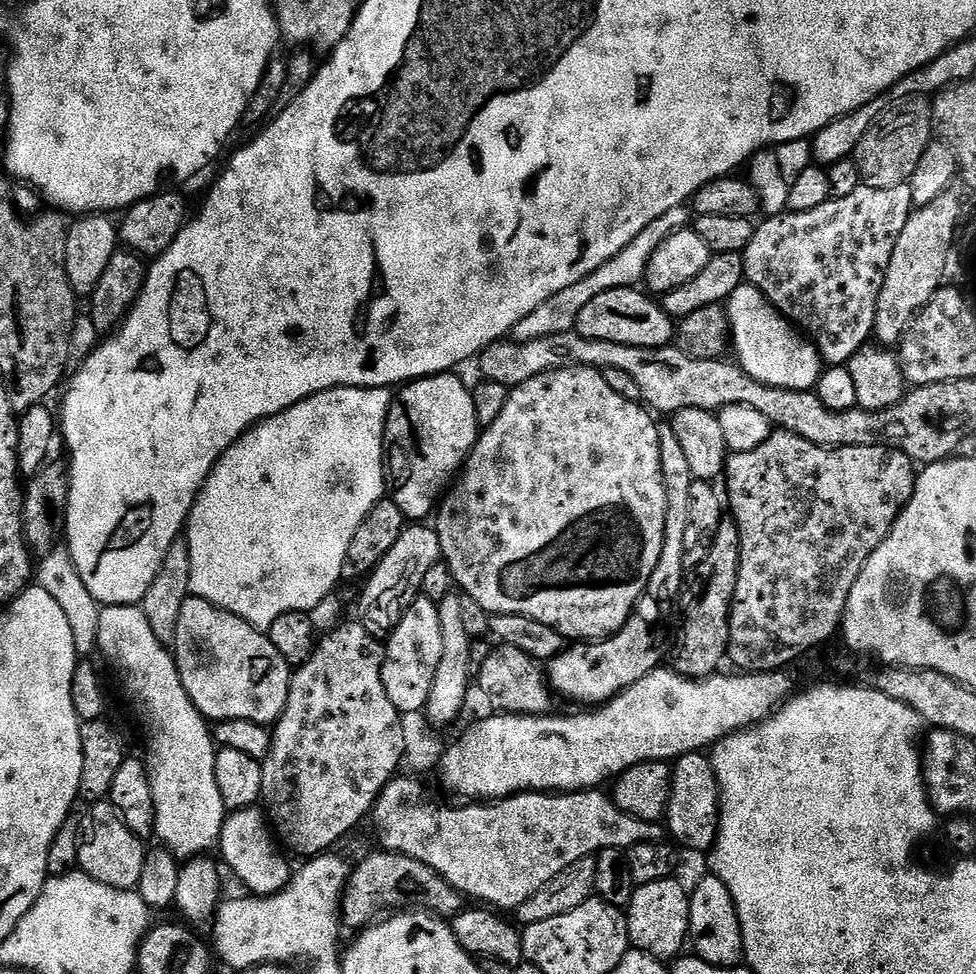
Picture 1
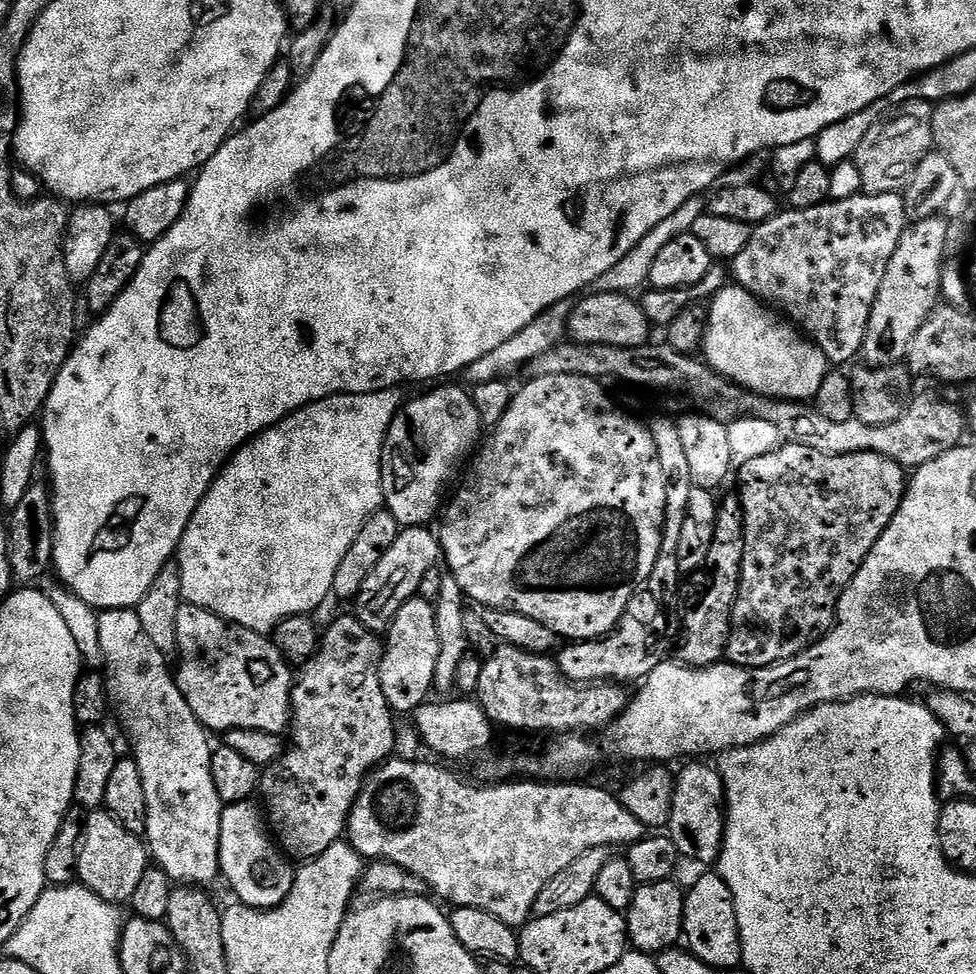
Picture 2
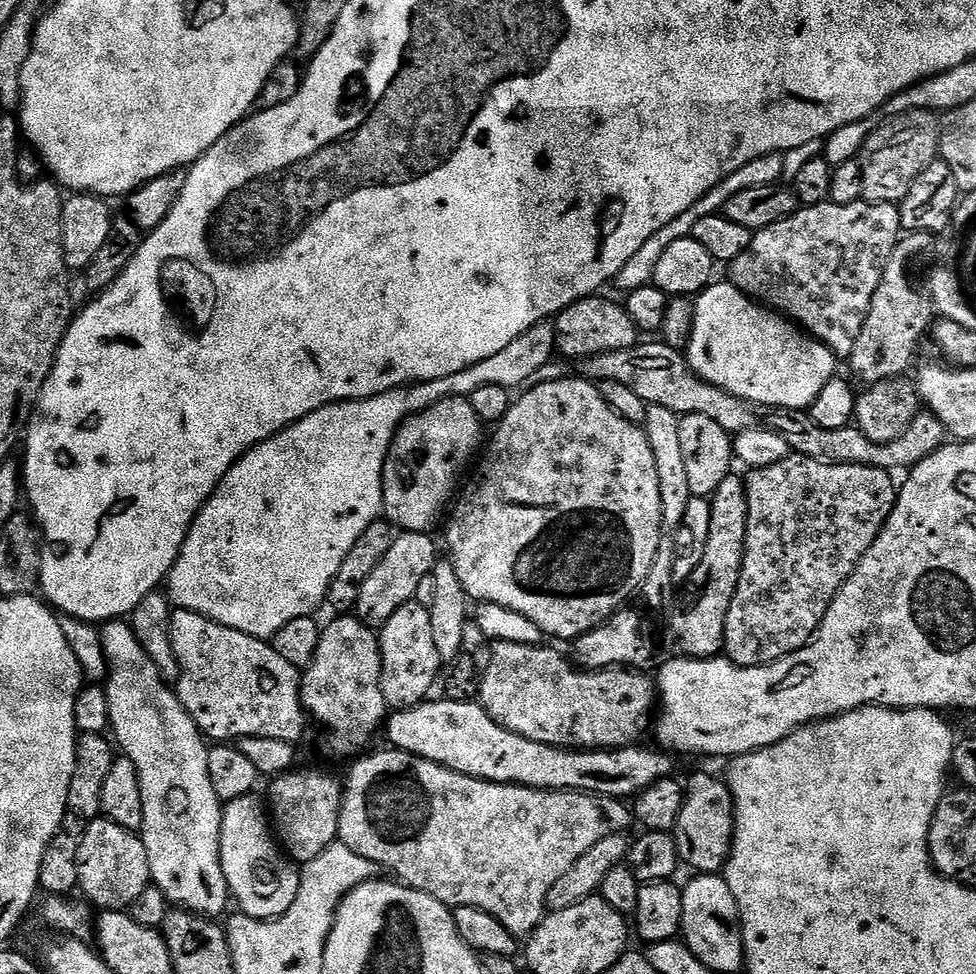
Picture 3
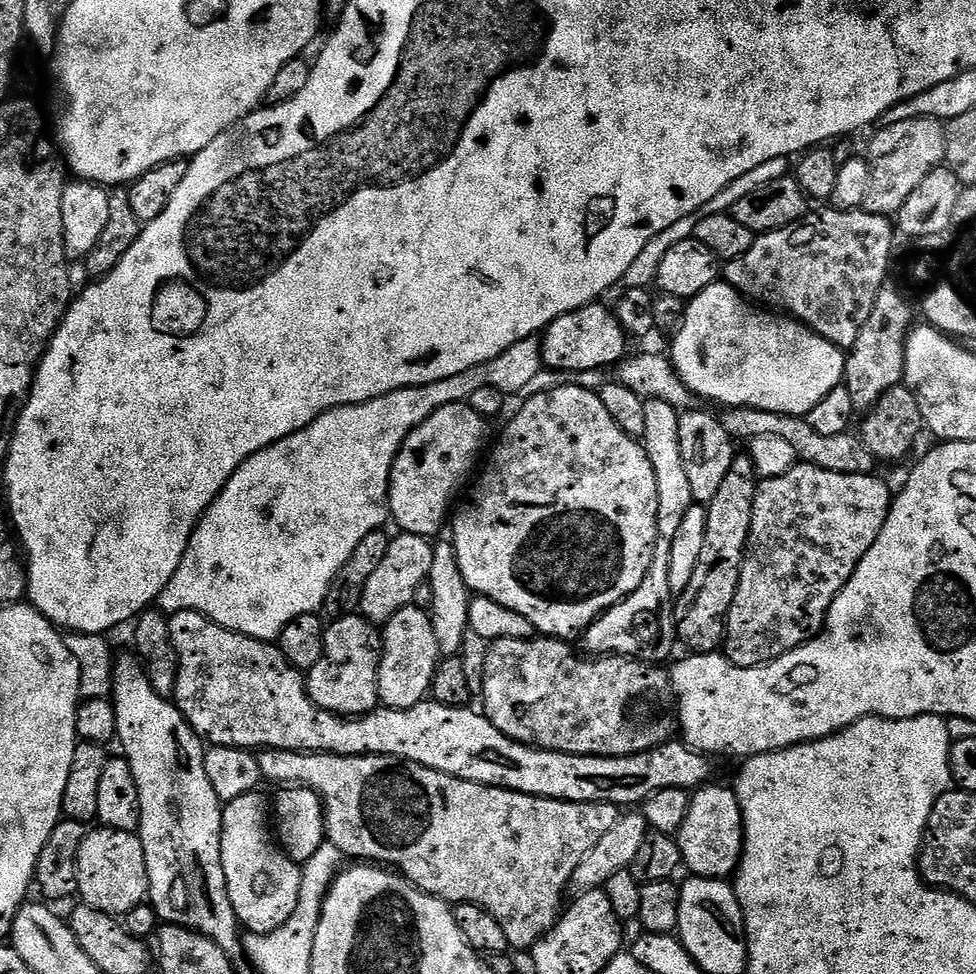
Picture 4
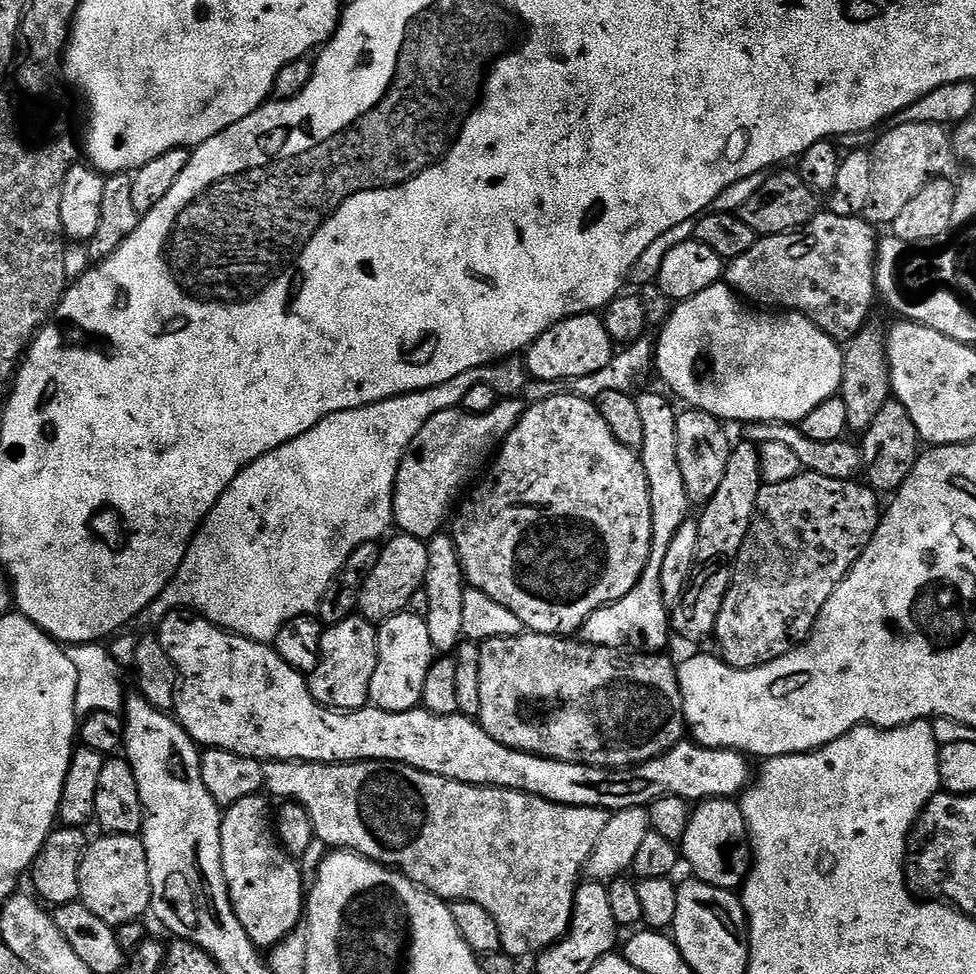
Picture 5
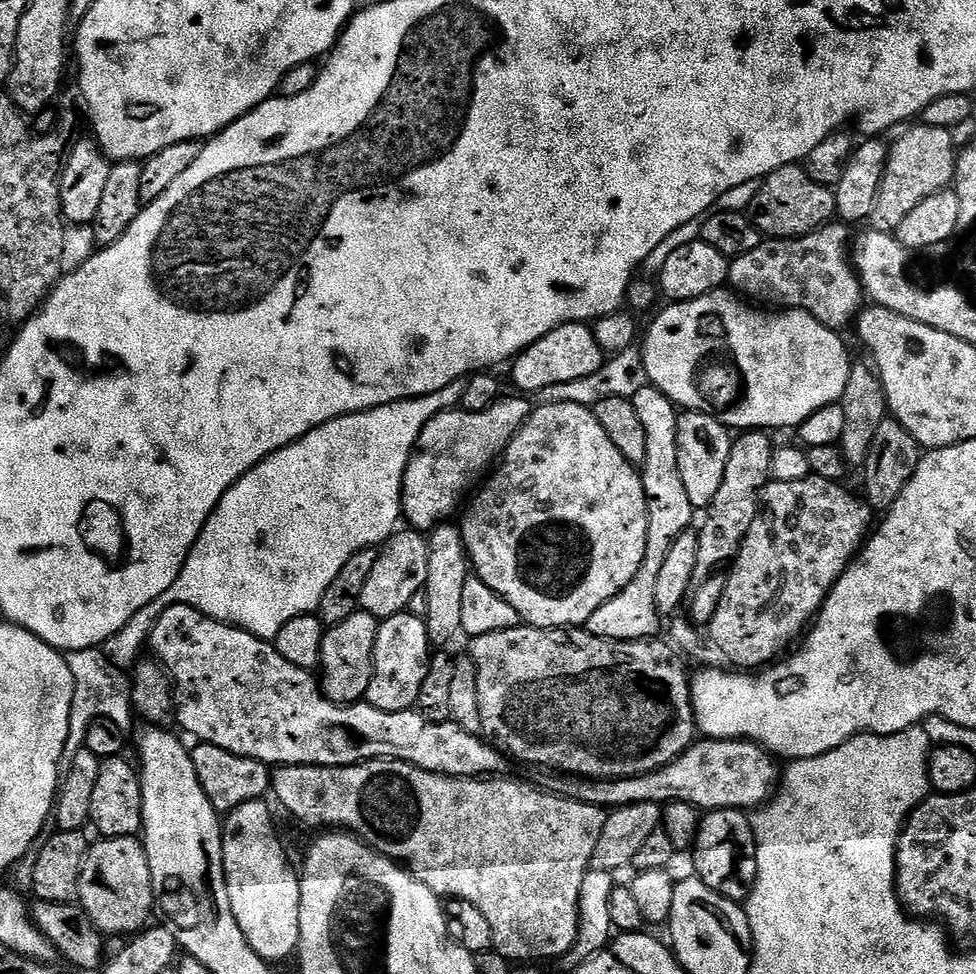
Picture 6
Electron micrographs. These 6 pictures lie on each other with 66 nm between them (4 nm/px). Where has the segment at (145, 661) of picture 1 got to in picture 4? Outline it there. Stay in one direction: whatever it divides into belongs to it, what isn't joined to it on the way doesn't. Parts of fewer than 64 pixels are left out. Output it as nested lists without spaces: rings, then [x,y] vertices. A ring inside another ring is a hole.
[[[135,655],[115,657],[112,693],[110,699],[116,705],[118,730],[116,740],[119,751],[134,770],[134,782],[138,782],[140,826],[138,835],[146,854],[148,871],[148,900],[159,919],[165,924],[177,924],[210,938],[224,953],[236,958],[242,952],[242,928],[234,914],[230,894],[226,886],[226,874],[222,870],[222,814],[224,809],[210,778],[206,778],[204,754],[206,745],[188,724],[188,719],[169,697],[158,694],[144,672],[144,665]]]

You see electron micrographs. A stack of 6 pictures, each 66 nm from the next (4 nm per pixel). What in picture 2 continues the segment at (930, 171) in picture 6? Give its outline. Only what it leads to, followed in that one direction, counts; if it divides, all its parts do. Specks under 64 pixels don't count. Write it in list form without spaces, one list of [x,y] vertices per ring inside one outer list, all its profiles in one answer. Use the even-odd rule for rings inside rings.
[[[911,100],[895,105],[877,124],[866,130],[866,138],[858,142],[854,159],[862,173],[862,186],[867,195],[903,193],[910,178],[914,178],[914,170],[918,170],[918,162],[933,151],[932,110],[933,105],[927,100]]]

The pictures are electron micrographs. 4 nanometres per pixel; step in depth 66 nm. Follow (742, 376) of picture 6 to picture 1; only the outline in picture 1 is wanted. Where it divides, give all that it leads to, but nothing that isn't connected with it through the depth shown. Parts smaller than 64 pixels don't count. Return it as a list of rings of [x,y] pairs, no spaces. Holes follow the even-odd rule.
[[[743,283],[726,301],[730,325],[730,348],[736,356],[735,363],[758,382],[778,386],[782,390],[811,392],[815,389],[822,371],[820,351],[807,336],[801,334],[781,316],[759,290],[750,283]]]

